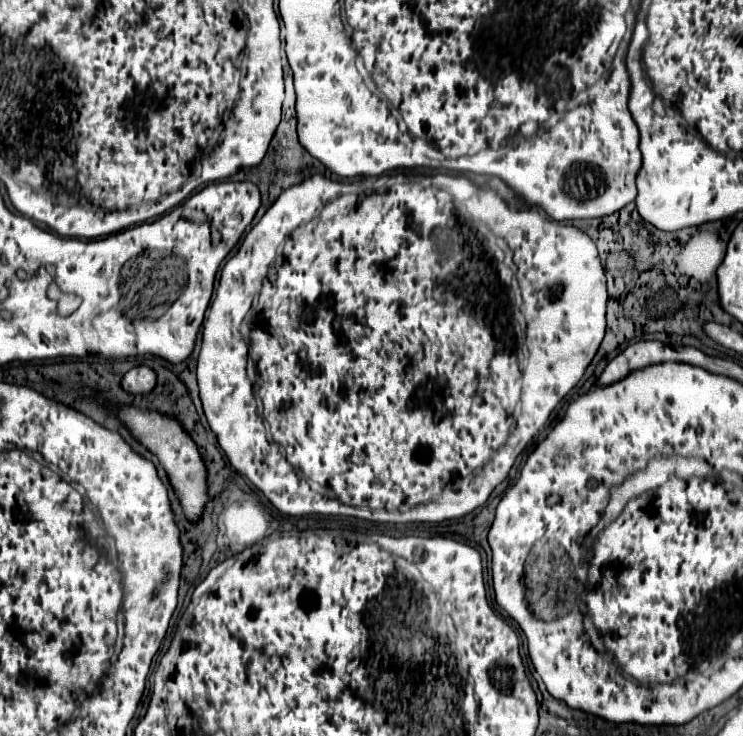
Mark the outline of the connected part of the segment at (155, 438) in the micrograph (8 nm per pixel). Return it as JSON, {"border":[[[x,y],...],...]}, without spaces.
{"border":[[[122,407],[118,411],[118,417],[128,425],[128,429],[134,433],[134,437],[138,441],[142,441],[146,445],[146,449],[152,451],[160,459],[162,467],[166,469],[166,473],[170,477],[172,487],[176,489],[176,493],[182,501],[186,517],[190,521],[196,521],[208,501],[208,495],[206,495],[206,467],[204,467],[204,461],[202,461],[194,441],[190,439],[190,435],[180,427],[180,423],[176,419],[160,415],[156,411]]]}

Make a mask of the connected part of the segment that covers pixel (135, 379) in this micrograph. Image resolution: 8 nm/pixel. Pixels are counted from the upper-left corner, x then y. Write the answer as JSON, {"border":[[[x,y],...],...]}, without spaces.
{"border":[[[134,367],[122,377],[122,389],[130,395],[150,393],[156,385],[156,375],[148,367]]]}

